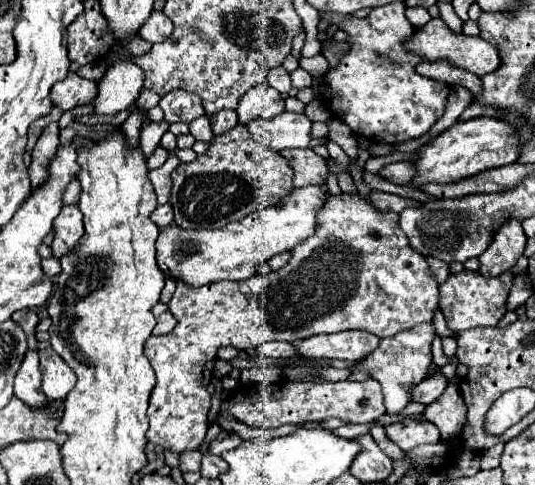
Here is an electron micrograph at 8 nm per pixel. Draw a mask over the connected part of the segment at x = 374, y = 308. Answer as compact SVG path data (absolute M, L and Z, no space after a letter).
M331 195L319 213L315 235L299 243L291 251L291 261L283 269L271 271L269 277L255 273L245 281L219 281L203 287L191 287L177 279L177 291L169 301L171 313L177 317L175 329L169 335L149 337L145 341L145 357L157 373L157 385L149 397L147 409L147 441L177 455L199 449L209 429L207 413L211 407L211 395L207 385L213 375L219 347L235 345L237 349L257 349L267 341L295 343L297 339L347 329L363 329L377 337L391 337L399 331L431 321L437 307L439 285L429 275L423 255L411 249L405 233L399 227L399 215L375 211L359 195Z

